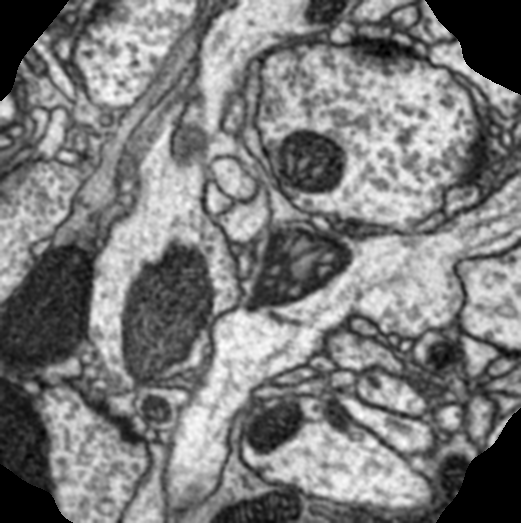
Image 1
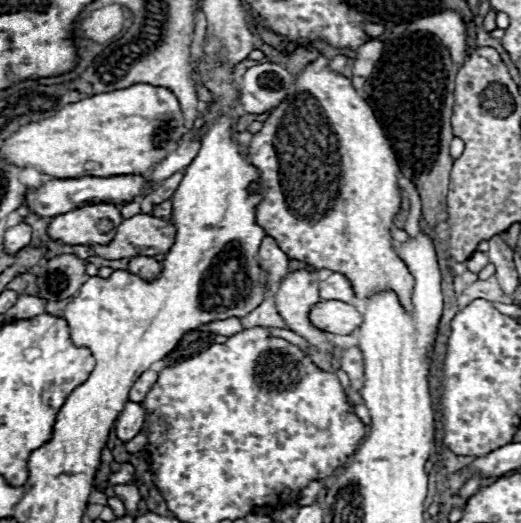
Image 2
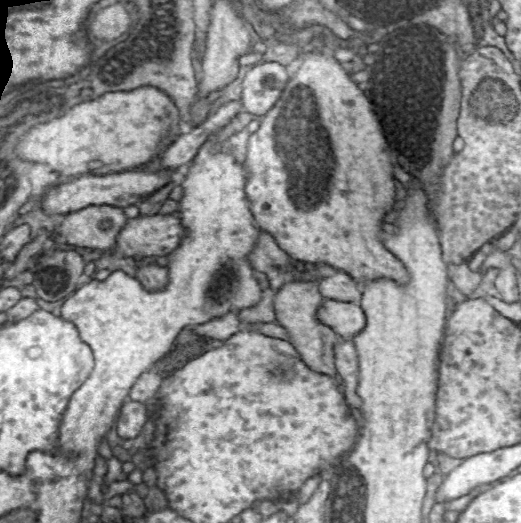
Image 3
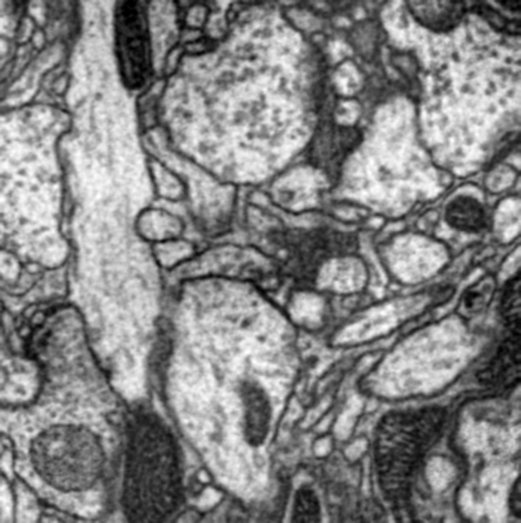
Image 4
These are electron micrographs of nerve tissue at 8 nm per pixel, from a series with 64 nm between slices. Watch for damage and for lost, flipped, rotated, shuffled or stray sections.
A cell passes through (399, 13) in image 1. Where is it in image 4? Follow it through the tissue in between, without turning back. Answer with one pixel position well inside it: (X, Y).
(195, 17)

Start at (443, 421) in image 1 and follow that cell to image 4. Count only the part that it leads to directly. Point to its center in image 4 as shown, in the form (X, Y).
(509, 219)

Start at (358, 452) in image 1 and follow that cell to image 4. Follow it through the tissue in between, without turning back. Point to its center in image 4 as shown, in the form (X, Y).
(425, 361)

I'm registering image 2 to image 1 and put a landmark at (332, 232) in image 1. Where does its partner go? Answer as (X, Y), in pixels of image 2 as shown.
(216, 325)

